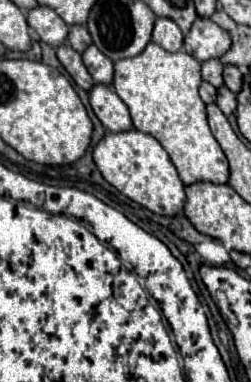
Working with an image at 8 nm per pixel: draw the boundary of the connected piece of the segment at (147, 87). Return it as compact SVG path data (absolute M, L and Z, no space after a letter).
M149 41L143 53L115 61L115 75L111 85L129 107L133 127L153 135L163 145L185 185L197 181L227 183L227 159L209 131L205 103L197 93L197 87L201 83L199 69L199 61L189 53L169 53Z

